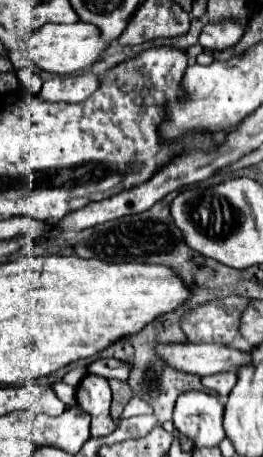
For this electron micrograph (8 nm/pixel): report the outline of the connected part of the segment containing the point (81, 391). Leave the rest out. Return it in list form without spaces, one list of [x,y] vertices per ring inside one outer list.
[[[88,374],[76,388],[78,406],[92,416],[92,436],[108,436],[116,424],[110,418],[112,392],[108,380]]]

